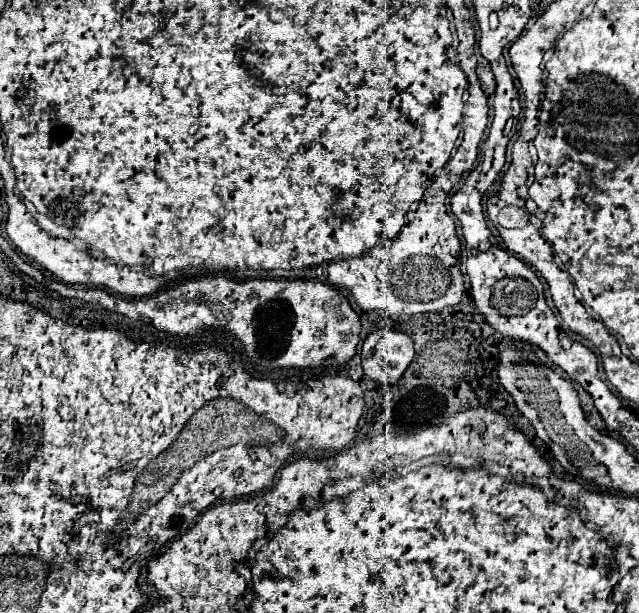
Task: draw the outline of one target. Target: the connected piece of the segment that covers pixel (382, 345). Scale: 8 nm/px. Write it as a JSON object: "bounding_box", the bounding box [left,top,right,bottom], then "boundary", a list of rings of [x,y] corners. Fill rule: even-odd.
{"bounding_box":[362,328,414,382],"boundary":[[[382,328],[362,344],[362,368],[370,380],[398,382],[414,360],[414,342],[408,334]]]}

